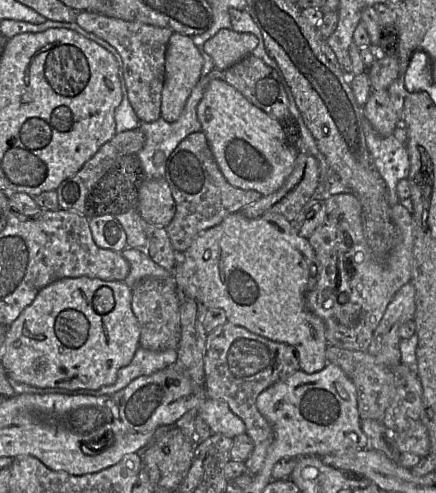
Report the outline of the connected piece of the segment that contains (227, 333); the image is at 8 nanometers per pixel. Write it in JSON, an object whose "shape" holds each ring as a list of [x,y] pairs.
{"shape":[[[229,322],[207,334],[205,353],[205,392],[214,400],[225,402],[230,410],[243,420],[246,433],[254,443],[245,465],[248,473],[257,474],[265,461],[267,451],[274,439],[271,425],[256,406],[258,395],[276,382],[300,370],[294,347],[269,340]]]}

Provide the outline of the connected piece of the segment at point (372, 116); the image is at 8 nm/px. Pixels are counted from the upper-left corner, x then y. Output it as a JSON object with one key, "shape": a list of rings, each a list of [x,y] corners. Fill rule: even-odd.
{"shape":[[[388,90],[371,92],[364,106],[364,116],[381,136],[393,135],[401,121],[392,107]]]}

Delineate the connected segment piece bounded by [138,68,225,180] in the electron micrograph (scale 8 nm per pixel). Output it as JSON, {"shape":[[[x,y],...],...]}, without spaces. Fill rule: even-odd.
{"shape":[[[214,68],[207,75],[200,77],[189,98],[187,99],[183,112],[177,121],[167,122],[162,117],[160,117],[154,122],[141,122],[139,128],[144,133],[146,140],[143,148],[138,152],[138,156],[143,165],[144,180],[165,178],[166,162],[171,153],[189,134],[202,130],[202,125],[197,116],[197,106],[202,99],[208,84],[214,79],[223,79],[224,72],[225,71],[220,71]],[[157,151],[163,152],[163,154],[166,156],[166,160],[161,164],[155,164],[153,161],[153,156]]]}

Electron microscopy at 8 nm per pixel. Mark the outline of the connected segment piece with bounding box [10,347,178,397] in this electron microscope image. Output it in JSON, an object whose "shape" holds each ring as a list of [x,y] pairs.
{"shape":[[[142,347],[137,349],[131,363],[121,368],[117,380],[113,385],[104,386],[99,390],[66,390],[61,388],[37,388],[27,384],[10,381],[10,385],[17,394],[63,394],[63,395],[111,395],[129,385],[133,380],[142,376],[149,376],[177,362],[177,348],[165,351],[150,351]]]}

